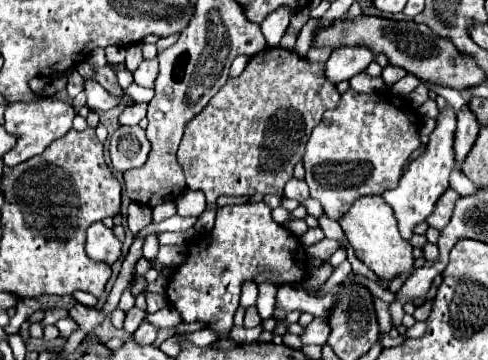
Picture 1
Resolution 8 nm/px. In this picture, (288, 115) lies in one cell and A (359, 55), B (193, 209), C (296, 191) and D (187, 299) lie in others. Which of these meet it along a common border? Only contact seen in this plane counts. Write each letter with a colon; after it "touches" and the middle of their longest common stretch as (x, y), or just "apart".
A: touches (326, 77)
B: touches (205, 199)
C: touches (284, 185)
D: touches (213, 219)

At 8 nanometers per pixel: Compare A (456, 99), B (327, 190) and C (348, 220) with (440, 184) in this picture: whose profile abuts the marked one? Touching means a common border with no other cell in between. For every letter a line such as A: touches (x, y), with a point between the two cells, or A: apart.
A: touches (452, 108)
B: touches (394, 187)
C: touches (395, 218)

